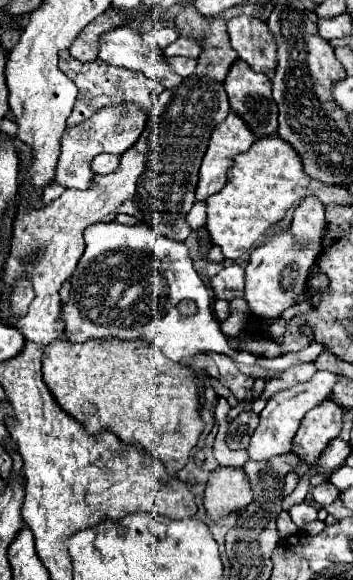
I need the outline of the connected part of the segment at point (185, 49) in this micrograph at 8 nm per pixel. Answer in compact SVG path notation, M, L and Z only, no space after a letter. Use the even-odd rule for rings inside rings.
M180 37L178 41L174 41L172 45L168 45L164 49L164 53L168 57L176 57L176 55L182 55L182 57L192 57L192 59L198 59L198 55L202 53L202 45L192 39L192 37Z

